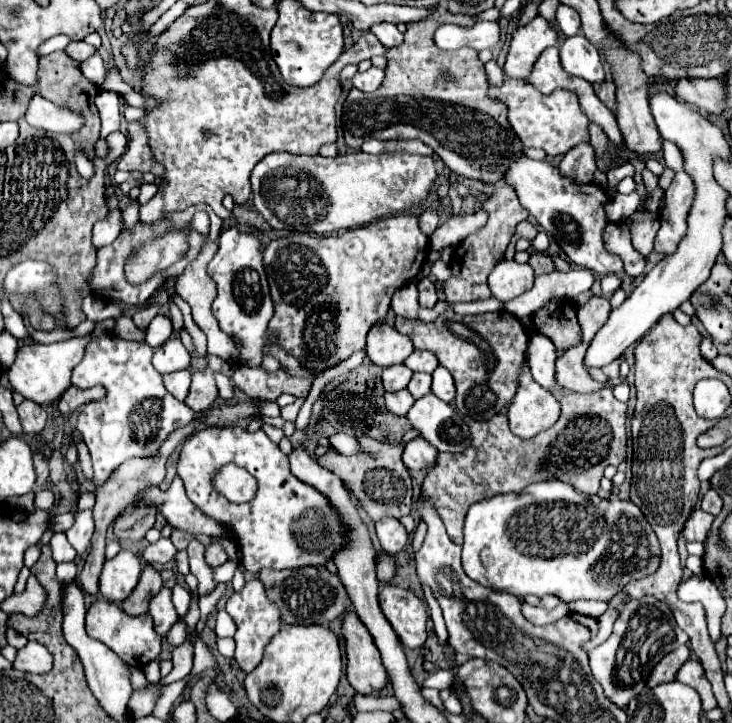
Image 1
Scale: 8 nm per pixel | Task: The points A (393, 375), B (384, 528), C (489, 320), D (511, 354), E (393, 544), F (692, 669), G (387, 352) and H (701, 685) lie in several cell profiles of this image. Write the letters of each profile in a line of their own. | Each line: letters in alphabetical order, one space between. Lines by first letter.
A
B E
C D
F H
G

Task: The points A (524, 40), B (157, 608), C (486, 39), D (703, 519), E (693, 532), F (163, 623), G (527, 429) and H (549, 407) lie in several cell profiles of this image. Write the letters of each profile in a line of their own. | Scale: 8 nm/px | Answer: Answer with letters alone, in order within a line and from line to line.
A
B F
C
D E
G H

